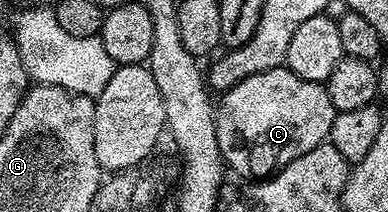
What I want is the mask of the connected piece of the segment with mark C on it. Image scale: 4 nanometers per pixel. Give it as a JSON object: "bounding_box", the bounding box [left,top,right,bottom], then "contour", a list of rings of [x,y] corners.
{"bounding_box":[215,65,336,181],"contour":[[[281,65],[254,73],[238,85],[223,92],[221,101],[215,108],[216,112],[216,140],[220,146],[220,152],[225,164],[232,167],[240,175],[249,175],[249,180],[263,181],[280,171],[290,161],[302,157],[302,153],[310,153],[318,144],[325,142],[332,128],[332,122],[336,116],[334,105],[330,101],[330,93],[323,83],[306,81],[298,77],[287,66]]]}

